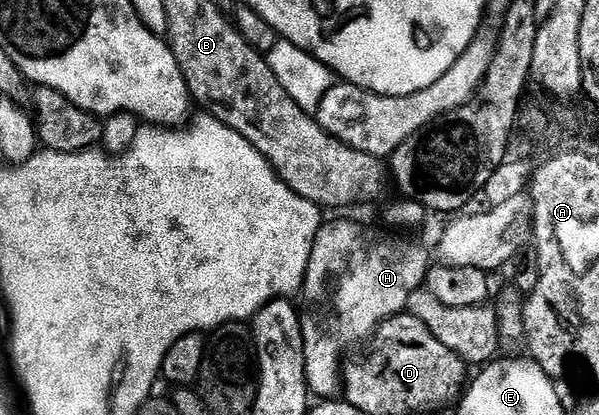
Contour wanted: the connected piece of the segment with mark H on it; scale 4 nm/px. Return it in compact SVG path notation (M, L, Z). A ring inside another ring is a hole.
M331 221L328 225L326 222L319 226L319 234L315 237L309 259L307 277L301 290L303 358L307 364L307 384L314 396L316 393L316 398L331 399L340 392L343 349L351 349L363 340L364 344L383 322L406 310L407 300L413 291L424 288L429 268L426 251L417 242L410 241L407 238L410 236L391 233L382 233L379 229L370 229L369 226L358 225L355 221Z

